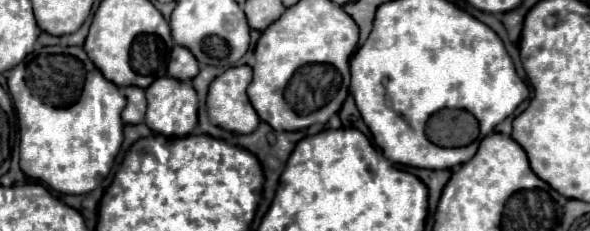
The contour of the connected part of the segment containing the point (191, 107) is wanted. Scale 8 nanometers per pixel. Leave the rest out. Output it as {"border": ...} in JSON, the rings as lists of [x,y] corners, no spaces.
{"border":[[[157,78],[153,86],[145,90],[147,94],[147,114],[145,124],[157,132],[165,134],[169,138],[183,138],[185,134],[191,134],[197,126],[197,92],[193,90],[191,82],[181,82],[175,78]]]}

